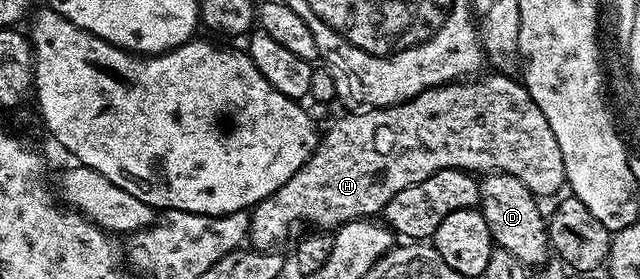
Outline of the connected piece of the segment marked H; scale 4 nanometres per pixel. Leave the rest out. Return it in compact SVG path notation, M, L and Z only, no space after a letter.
M491 73L485 79L481 77L472 77L467 81L457 81L454 83L444 83L441 87L431 87L422 93L418 93L412 99L407 99L405 103L395 103L392 107L374 107L371 109L361 110L361 115L344 115L328 132L319 136L316 144L316 152L311 155L302 165L302 169L298 169L298 173L294 173L294 177L290 177L290 181L286 181L286 185L276 188L276 192L270 197L266 197L260 203L255 204L251 208L248 217L248 236L247 242L251 244L257 251L274 251L288 239L288 234L295 229L299 223L309 223L312 229L339 229L345 223L354 223L358 219L368 219L376 217L384 210L384 206L390 201L390 197L394 197L394 193L402 193L402 189L406 189L406 185L414 185L418 181L426 181L426 177L430 177L434 173L438 173L442 169L458 169L469 173L491 173L500 171L503 175L513 175L522 181L522 185L526 185L537 197L543 195L552 195L561 186L565 186L564 178L564 162L562 161L562 149L558 149L558 141L554 138L554 129L550 129L550 121L546 121L546 117L542 117L542 109L538 109L538 105L534 105L534 101L530 97L530 93L525 89L523 82L512 80L513 76L508 73Z

